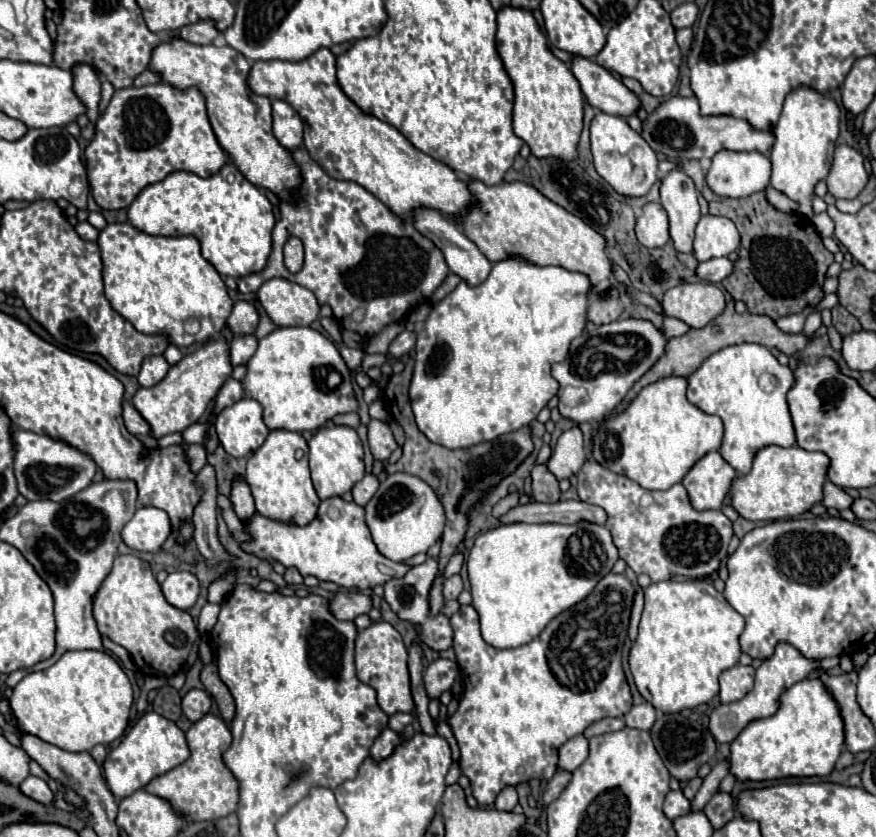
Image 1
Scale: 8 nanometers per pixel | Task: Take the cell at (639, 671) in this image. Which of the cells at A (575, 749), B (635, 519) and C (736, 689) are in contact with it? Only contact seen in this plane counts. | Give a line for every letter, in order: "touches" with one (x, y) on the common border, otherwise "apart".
A: apart
B: touches (676, 578)
C: touches (719, 675)

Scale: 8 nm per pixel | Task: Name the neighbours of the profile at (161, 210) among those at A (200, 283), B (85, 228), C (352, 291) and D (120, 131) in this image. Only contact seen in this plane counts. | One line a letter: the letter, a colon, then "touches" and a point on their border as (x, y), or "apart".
A: touches (180, 235)
B: apart
C: touches (267, 257)
D: touches (175, 171)

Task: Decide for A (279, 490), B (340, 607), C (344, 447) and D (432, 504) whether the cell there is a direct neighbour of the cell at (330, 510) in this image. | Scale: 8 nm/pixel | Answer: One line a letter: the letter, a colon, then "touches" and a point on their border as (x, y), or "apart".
A: touches (289, 523)
B: touches (354, 590)
C: touches (331, 497)
D: touches (374, 540)

